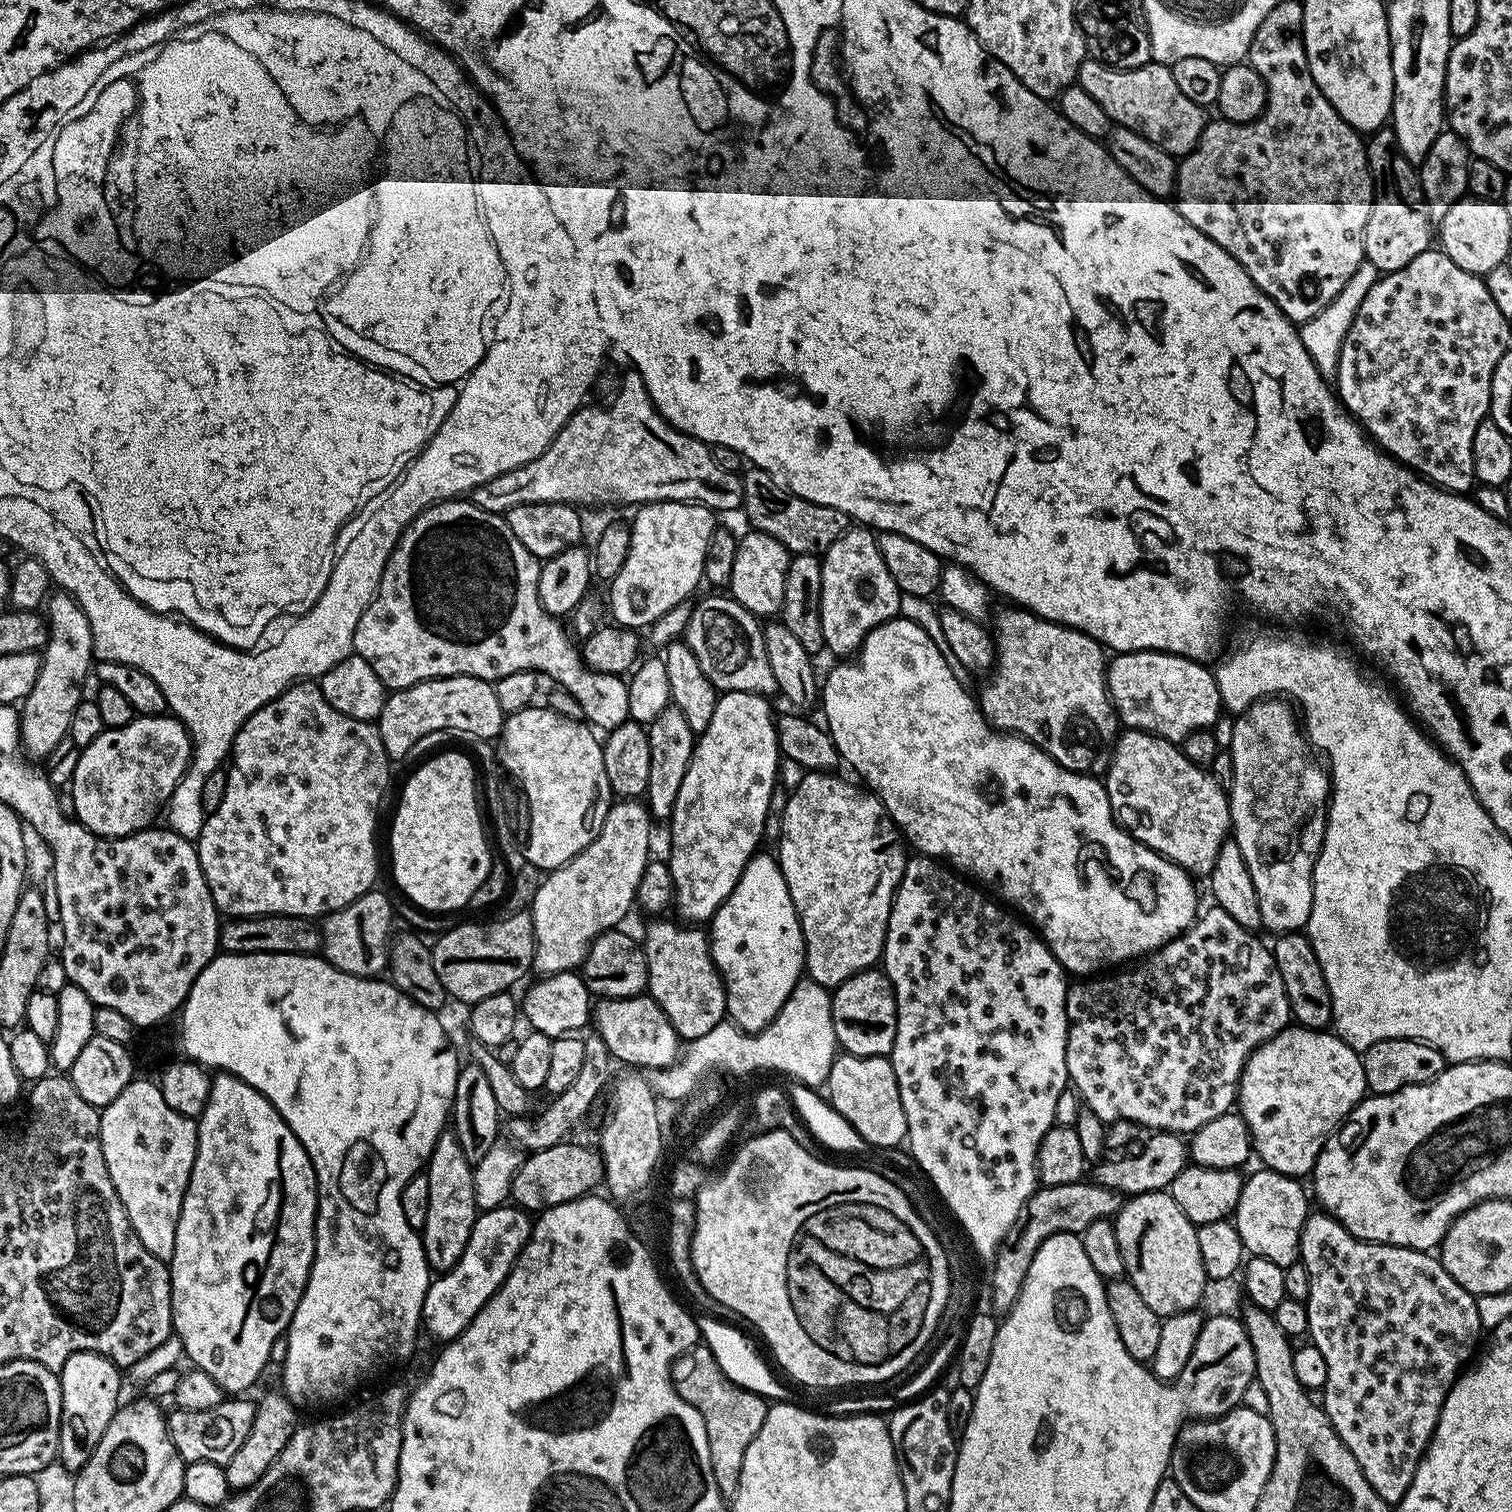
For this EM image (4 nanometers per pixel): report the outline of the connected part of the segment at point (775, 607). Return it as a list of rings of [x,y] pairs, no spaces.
[[[748,530],[745,536],[739,537],[734,554],[734,574],[730,574],[727,591],[733,600],[738,601],[747,612],[757,618],[772,618],[784,607],[786,594],[786,570],[790,553],[778,538],[770,538],[770,534]]]

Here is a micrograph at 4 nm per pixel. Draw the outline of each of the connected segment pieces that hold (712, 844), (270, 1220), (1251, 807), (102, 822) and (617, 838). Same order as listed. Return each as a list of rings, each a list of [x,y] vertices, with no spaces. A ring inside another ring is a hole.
[[[725,692],[719,697],[714,706],[714,718],[710,718],[710,726],[699,733],[692,750],[692,761],[688,763],[686,778],[682,778],[682,786],[678,786],[678,798],[672,807],[670,825],[672,824],[672,853],[666,856],[668,869],[672,875],[672,881],[676,887],[674,897],[674,908],[680,911],[679,919],[684,922],[708,922],[711,921],[712,915],[722,906],[722,902],[734,890],[742,870],[748,864],[748,859],[756,855],[760,840],[760,835],[764,832],[764,823],[768,820],[768,807],[772,804],[772,791],[776,788],[776,771],[780,768],[782,753],[778,746],[776,737],[776,716],[770,705],[769,697],[760,695],[759,692]]]
[[[220,1072],[212,1076],[210,1098],[196,1125],[196,1157],[190,1174],[188,1189],[180,1207],[178,1230],[174,1238],[174,1254],[170,1261],[172,1273],[172,1327],[174,1334],[184,1343],[184,1356],[201,1368],[225,1394],[244,1394],[248,1387],[269,1367],[270,1350],[274,1340],[285,1335],[292,1321],[294,1310],[304,1293],[308,1275],[312,1273],[312,1259],[316,1249],[316,1171],[302,1146],[302,1142],[290,1130],[288,1123],[274,1110],[274,1106],[254,1086],[242,1082],[237,1076]]]
[[[1265,698],[1250,705],[1245,712],[1241,712],[1235,717],[1233,744],[1230,749],[1234,758],[1234,782],[1228,792],[1228,809],[1232,812],[1230,832],[1235,839],[1238,850],[1242,850],[1242,858],[1246,858],[1246,870],[1250,870],[1250,878],[1254,878],[1254,890],[1258,890],[1258,910],[1262,910],[1260,923],[1265,929],[1268,927],[1272,934],[1299,932],[1307,929],[1310,910],[1312,909],[1312,871],[1316,865],[1316,856],[1319,854],[1324,841],[1324,826],[1328,823],[1330,776],[1323,767],[1320,769],[1316,765],[1317,757],[1302,731],[1302,724],[1297,713],[1294,708],[1294,713],[1292,713],[1291,707],[1293,708],[1291,703],[1280,698]]]
[[[171,714],[162,716],[141,716],[137,715],[126,726],[121,728],[110,728],[103,732],[98,738],[94,738],[94,742],[90,746],[86,746],[80,753],[80,757],[76,760],[76,769],[72,772],[72,789],[70,795],[76,804],[75,819],[84,827],[89,828],[91,832],[95,832],[97,836],[105,838],[115,838],[117,836],[131,836],[133,832],[142,832],[145,828],[153,823],[152,820],[156,816],[156,811],[163,809],[167,805],[168,799],[172,797],[174,786],[178,786],[178,782],[184,776],[185,770],[188,769],[192,758],[192,740],[188,736],[187,730],[183,724]]]
[[[617,799],[612,807],[609,808],[606,818],[602,822],[602,830],[596,835],[594,842],[590,842],[590,846],[583,848],[573,860],[566,862],[560,868],[551,869],[551,871],[541,879],[540,885],[538,886],[538,894],[534,894],[532,907],[530,909],[532,921],[534,922],[534,938],[536,939],[536,949],[534,950],[534,958],[532,959],[532,968],[535,969],[535,971],[540,971],[540,974],[551,974],[554,972],[571,972],[579,969],[584,963],[589,944],[591,944],[593,940],[597,940],[602,933],[613,931],[613,929],[619,925],[616,923],[618,923],[628,911],[633,911],[638,882],[642,878],[642,870],[648,865],[650,859],[648,847],[652,844],[652,824],[654,825],[653,817],[650,815],[647,807],[645,807],[639,799]]]

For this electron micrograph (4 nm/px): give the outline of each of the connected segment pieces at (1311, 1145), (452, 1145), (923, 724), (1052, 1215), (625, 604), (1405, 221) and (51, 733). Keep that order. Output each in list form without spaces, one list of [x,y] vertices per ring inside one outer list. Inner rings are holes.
[[[1289,1026],[1283,1028],[1277,1036],[1270,1038],[1261,1048],[1255,1048],[1250,1054],[1250,1058],[1246,1062],[1246,1066],[1242,1070],[1242,1078],[1240,1079],[1240,1091],[1238,1093],[1238,1111],[1242,1119],[1246,1122],[1246,1126],[1252,1135],[1252,1146],[1255,1155],[1260,1155],[1260,1160],[1265,1169],[1277,1172],[1283,1176],[1295,1176],[1304,1178],[1311,1173],[1312,1167],[1316,1165],[1316,1159],[1322,1149],[1324,1143],[1331,1138],[1333,1132],[1348,1119],[1348,1115],[1356,1108],[1361,1100],[1365,1099],[1368,1083],[1364,1077],[1364,1062],[1361,1053],[1355,1048],[1351,1048],[1348,1043],[1339,1036],[1328,1030],[1317,1030],[1314,1028],[1301,1028],[1299,1026]]]
[[[455,1131],[441,1132],[426,1165],[430,1182],[430,1210],[426,1210],[426,1222],[422,1229],[424,1257],[428,1259],[429,1269],[433,1273],[450,1271],[458,1258],[462,1258],[466,1242],[470,1242],[470,1230],[474,1230],[478,1215],[473,1167],[466,1154],[462,1154],[462,1142],[458,1142]]]
[[[903,618],[887,620],[885,624],[879,624],[877,628],[870,630],[870,634],[862,642],[855,662],[836,662],[836,665],[829,670],[828,677],[825,680],[823,677],[822,680],[822,708],[824,704],[824,716],[828,719],[826,731],[832,737],[836,749],[840,751],[841,761],[845,765],[848,763],[858,775],[864,776],[863,783],[884,803],[884,809],[900,829],[905,841],[913,849],[916,847],[917,853],[947,862],[953,869],[979,882],[985,889],[993,888],[997,892],[995,895],[1005,905],[1013,904],[1008,906],[1015,909],[1039,933],[1054,954],[1054,958],[1064,968],[1065,973],[1072,975],[1073,972],[1073,977],[1076,978],[1091,977],[1099,973],[1096,972],[1099,968],[1108,968],[1111,964],[1126,963],[1127,965],[1147,953],[1156,951],[1163,944],[1170,943],[1172,939],[1188,929],[1198,915],[1197,881],[1192,873],[1172,860],[1158,855],[1153,848],[1141,844],[1139,840],[1132,837],[1131,832],[1121,827],[1117,821],[1117,825],[1112,821],[1114,809],[1112,801],[1108,799],[1107,787],[1101,781],[1099,784],[1095,780],[1097,779],[1095,775],[1066,770],[1057,760],[1046,755],[1037,744],[1030,743],[1022,736],[993,728],[986,717],[980,713],[977,697],[973,693],[971,696],[960,685],[959,678],[952,673],[953,665],[945,649],[938,643],[937,637],[932,636],[928,636],[927,630],[912,620],[903,620]]]
[[[1066,1182],[1066,1186],[1040,1186],[1030,1199],[1024,1203],[1020,1216],[1012,1224],[1012,1229],[1000,1244],[990,1261],[992,1267],[991,1307],[1000,1314],[1006,1314],[1012,1308],[1020,1293],[1022,1282],[1026,1280],[1026,1270],[1038,1254],[1038,1246],[1054,1234],[1074,1234],[1079,1236],[1095,1220],[1112,1220],[1124,1205],[1125,1197],[1119,1192],[1089,1182]],[[1000,1311],[1000,1312],[999,1312]]]
[[[657,500],[639,509],[636,517],[630,520],[632,537],[630,555],[626,557],[622,570],[610,582],[612,588],[612,616],[621,628],[633,630],[647,629],[662,618],[671,607],[685,603],[688,595],[704,580],[704,560],[708,557],[708,543],[714,527],[714,513],[703,504],[690,504],[683,500]]]
[[[1385,126],[1371,133],[1366,140],[1366,151],[1374,195],[1364,231],[1364,258],[1379,272],[1387,274],[1410,266],[1418,254],[1429,251],[1431,244],[1428,243],[1434,240],[1434,221],[1420,188],[1417,165],[1404,157],[1391,127]]]
[[[49,595],[46,601],[48,643],[42,649],[34,686],[19,709],[20,743],[25,753],[32,758],[48,756],[60,743],[65,743],[70,718],[82,699],[80,691],[84,688],[84,679],[90,676],[94,664],[92,631],[86,614],[71,596],[56,595]]]

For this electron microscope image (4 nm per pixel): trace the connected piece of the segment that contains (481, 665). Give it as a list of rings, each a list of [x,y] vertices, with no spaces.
[[[457,498],[455,500],[441,500],[439,504],[432,504],[424,511],[420,512],[414,522],[410,522],[400,535],[400,541],[396,543],[396,549],[390,554],[386,566],[382,570],[380,585],[376,591],[375,598],[366,606],[362,618],[358,618],[358,626],[354,630],[354,642],[352,647],[355,655],[361,656],[366,662],[370,662],[370,667],[378,678],[382,678],[385,689],[399,690],[409,688],[415,684],[421,684],[424,680],[441,680],[444,676],[473,676],[479,680],[495,682],[502,679],[506,674],[518,674],[519,672],[534,672],[549,676],[552,680],[557,680],[559,687],[563,691],[569,692],[578,702],[584,711],[584,720],[593,729],[611,730],[622,726],[622,722],[629,720],[628,711],[630,710],[630,694],[628,685],[620,676],[611,676],[605,672],[594,672],[589,670],[578,647],[577,641],[570,635],[569,629],[563,628],[561,621],[542,606],[538,598],[538,578],[540,577],[541,561],[514,538],[514,530],[510,530],[507,519],[503,515],[495,512],[482,510],[477,504],[472,503],[468,498]]]

